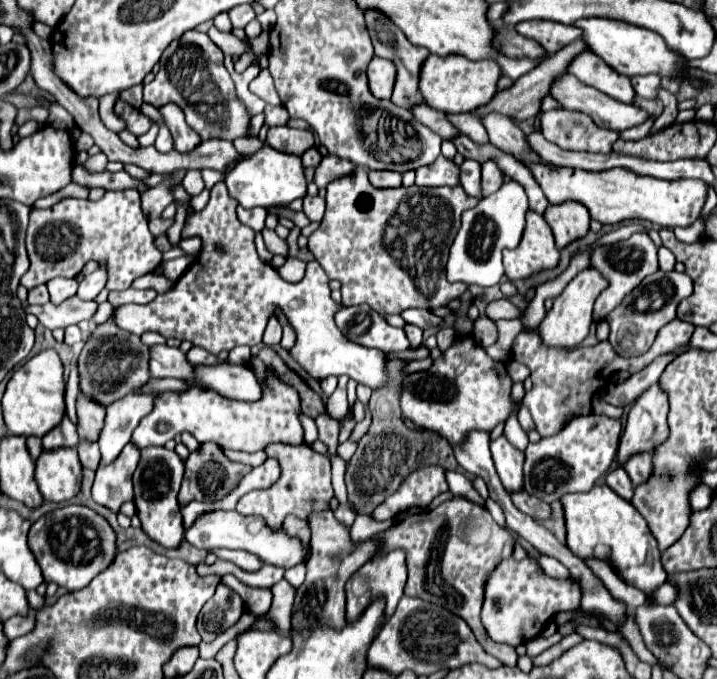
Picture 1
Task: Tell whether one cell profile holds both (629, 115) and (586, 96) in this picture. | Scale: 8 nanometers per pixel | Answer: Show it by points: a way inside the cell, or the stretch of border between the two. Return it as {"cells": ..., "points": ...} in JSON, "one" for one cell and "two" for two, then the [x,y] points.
{"cells":"one","points":[[606,111]]}

